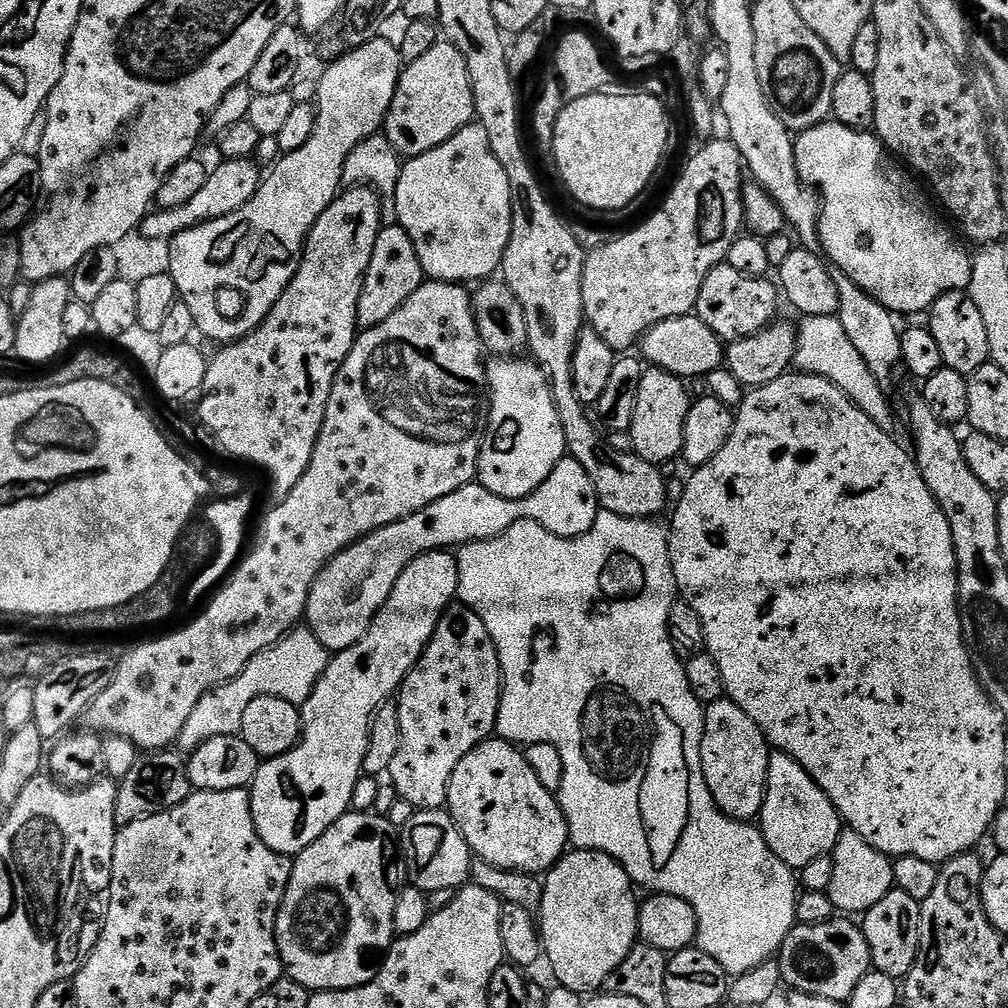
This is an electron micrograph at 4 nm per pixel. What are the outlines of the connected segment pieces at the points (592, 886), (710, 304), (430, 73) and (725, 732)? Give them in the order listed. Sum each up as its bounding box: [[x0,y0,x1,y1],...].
[[538,848,640,994],[694,262,778,342],[382,42,476,158],[700,698,773,822]]

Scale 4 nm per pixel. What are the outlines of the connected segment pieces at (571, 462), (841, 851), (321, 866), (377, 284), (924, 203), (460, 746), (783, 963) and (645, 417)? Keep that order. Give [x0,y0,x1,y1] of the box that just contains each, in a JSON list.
[[305,454,601,653],[826,827,894,913],[276,811,396,993],[357,226,425,329],[794,122,972,314],[387,602,501,810],[778,918,872,1002],[632,367,693,466]]

